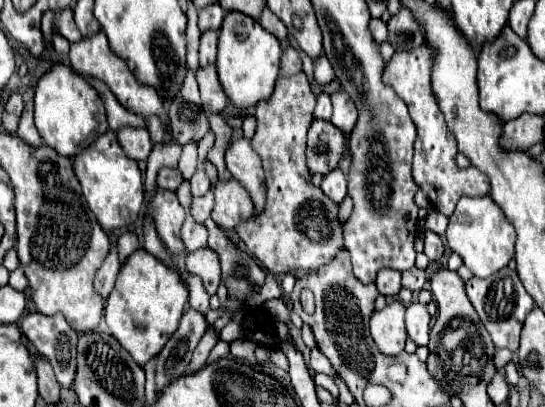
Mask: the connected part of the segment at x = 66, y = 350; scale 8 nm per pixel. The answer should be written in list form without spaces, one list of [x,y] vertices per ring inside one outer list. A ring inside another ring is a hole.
[[[36,312],[28,314],[20,328],[32,350],[50,362],[60,386],[72,388],[76,376],[78,334],[68,326],[68,322],[60,314],[44,316]]]

